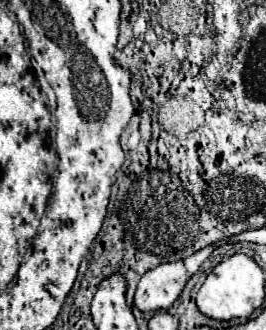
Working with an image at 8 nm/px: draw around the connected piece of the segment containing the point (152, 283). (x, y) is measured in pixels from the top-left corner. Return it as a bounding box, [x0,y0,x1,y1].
[134,244,216,312]

